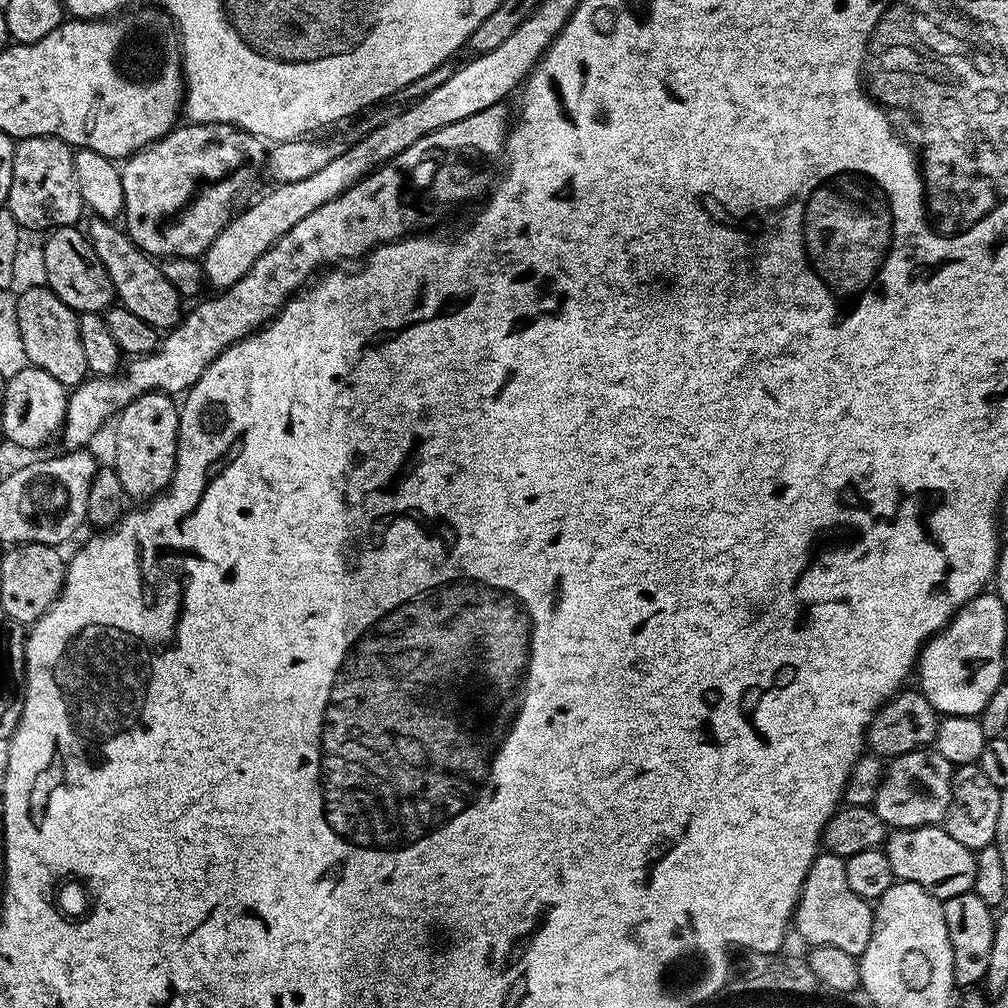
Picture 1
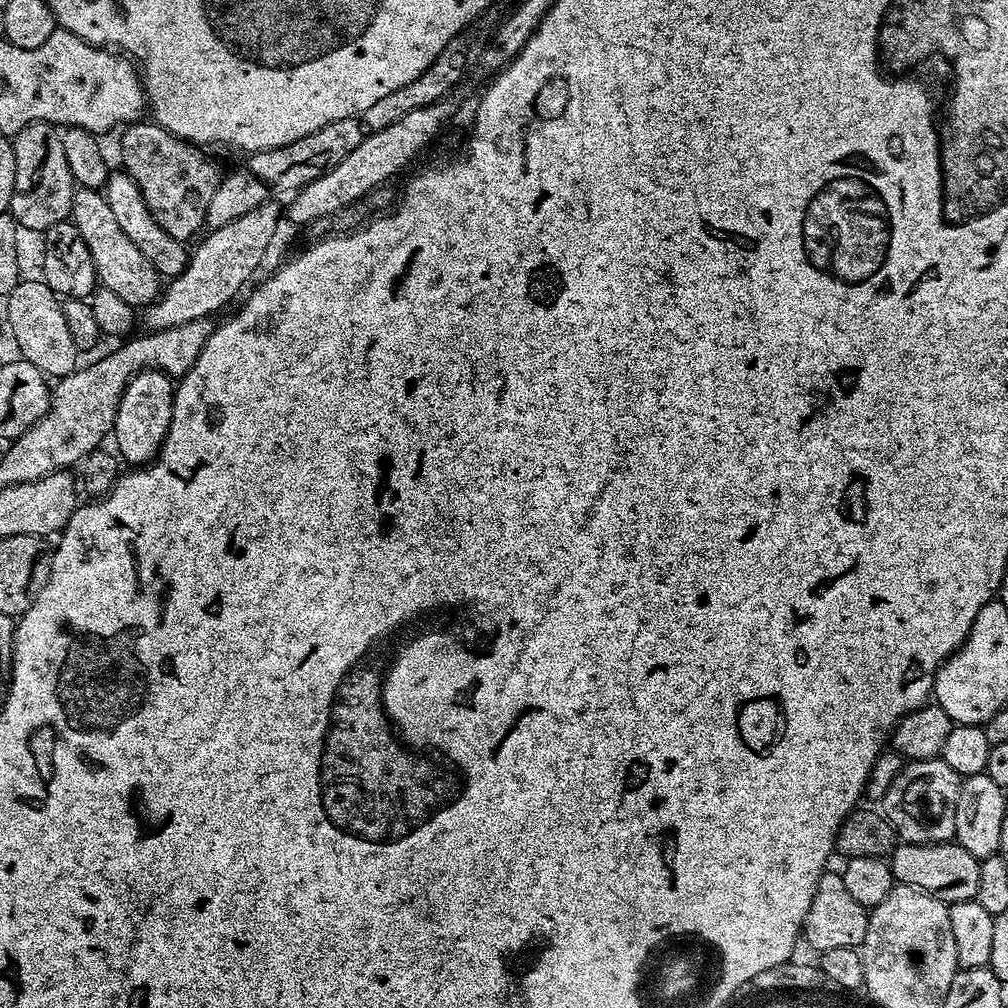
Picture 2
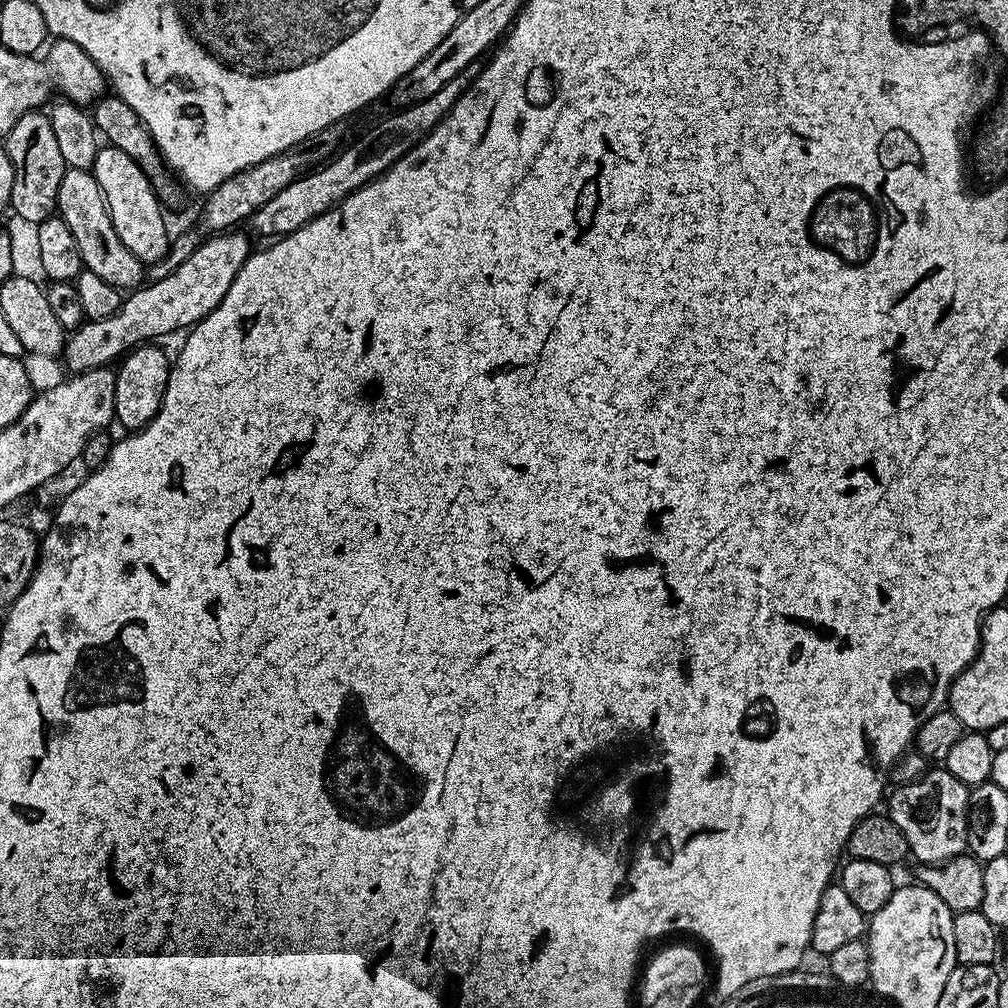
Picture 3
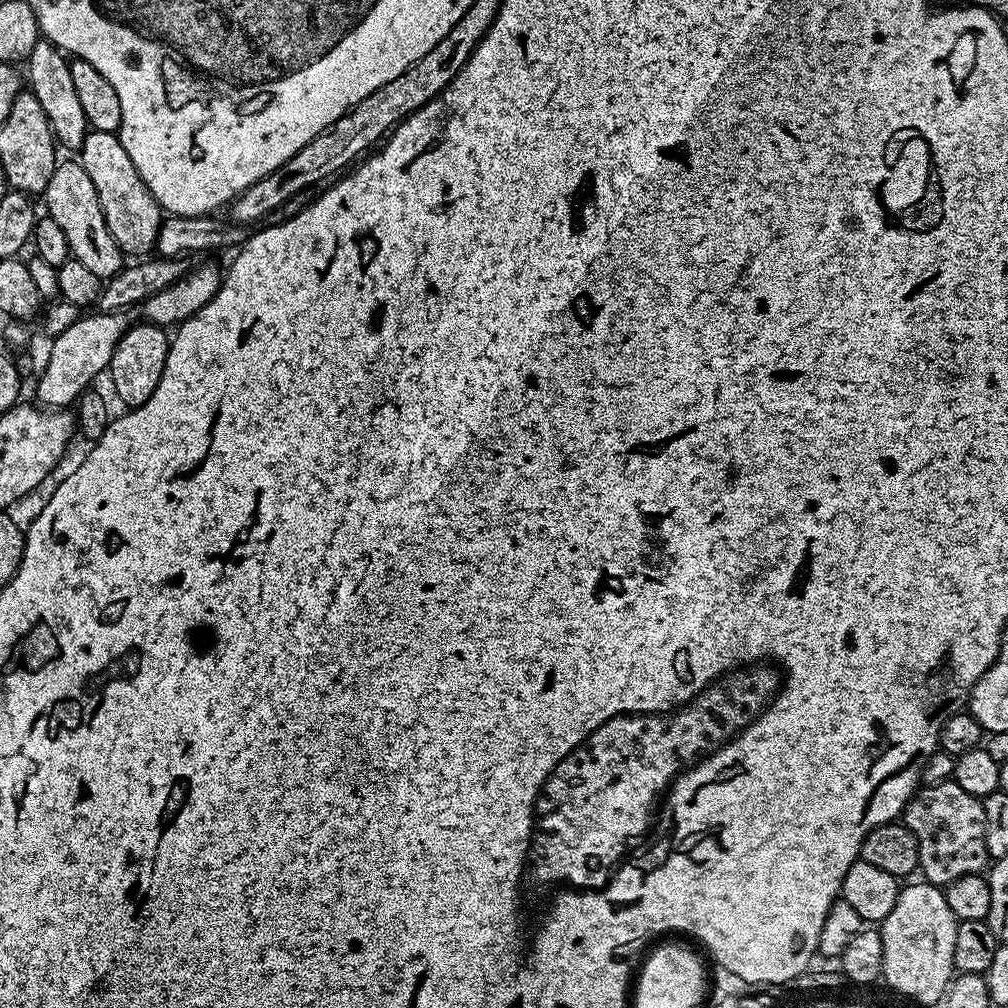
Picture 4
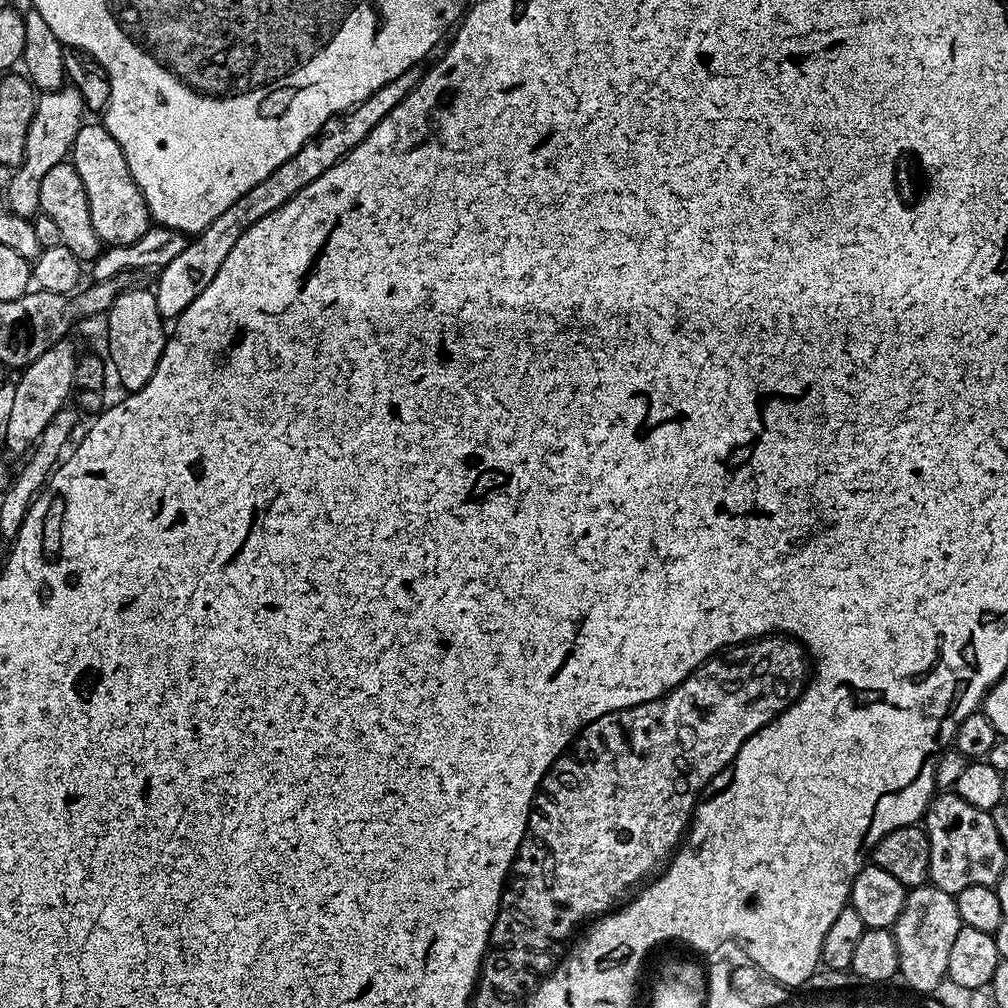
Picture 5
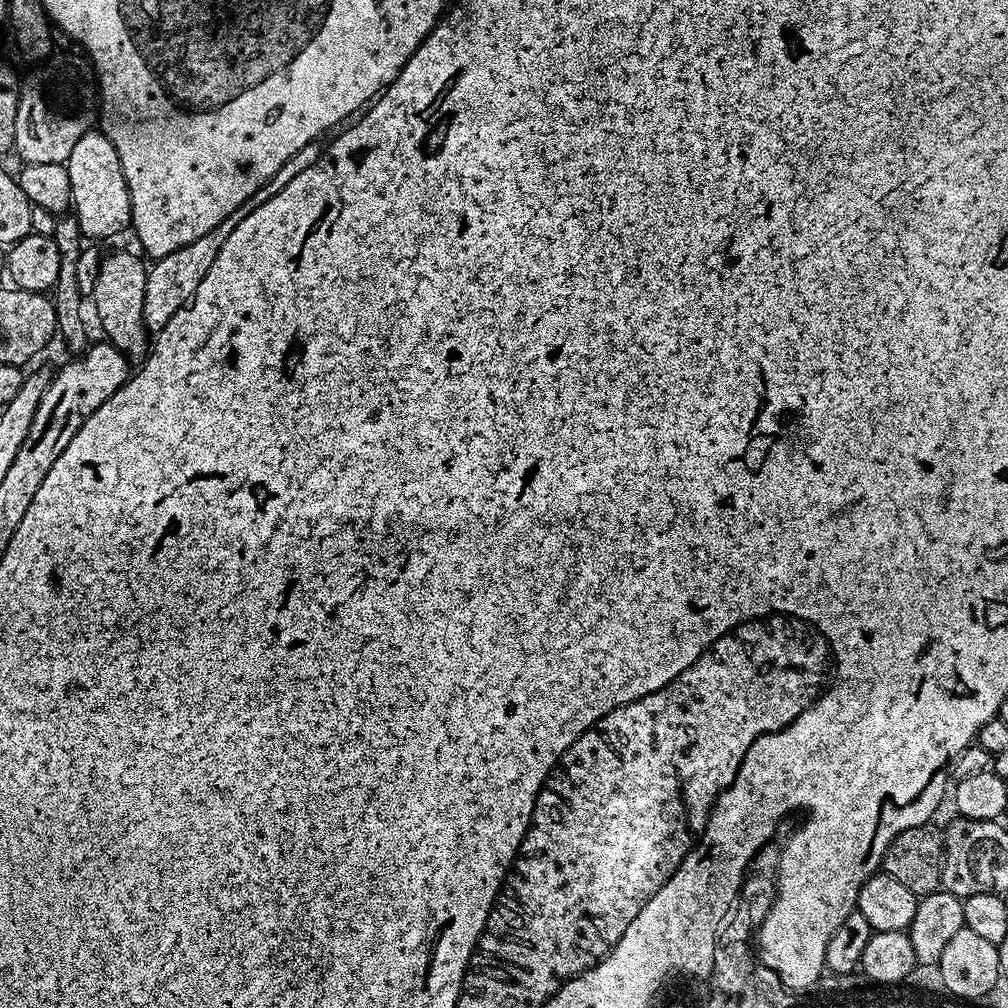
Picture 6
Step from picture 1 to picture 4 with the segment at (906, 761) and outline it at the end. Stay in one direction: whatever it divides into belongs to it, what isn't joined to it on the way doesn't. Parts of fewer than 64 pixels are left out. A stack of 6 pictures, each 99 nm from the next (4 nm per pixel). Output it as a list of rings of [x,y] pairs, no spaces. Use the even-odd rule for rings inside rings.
[[[949,778],[940,784],[923,785],[905,806],[902,822],[918,842],[918,868],[921,873],[924,871],[923,879],[927,883],[944,886],[958,876],[971,876],[977,869],[989,867],[990,857],[983,841],[986,827],[983,803],[966,794],[955,780]]]

